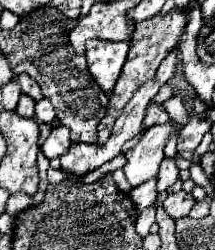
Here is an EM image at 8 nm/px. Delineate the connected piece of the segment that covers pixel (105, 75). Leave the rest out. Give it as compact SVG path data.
M88 41L86 43L86 59L88 71L92 73L94 81L110 93L120 77L122 65L126 61L128 43L114 43L114 41Z

